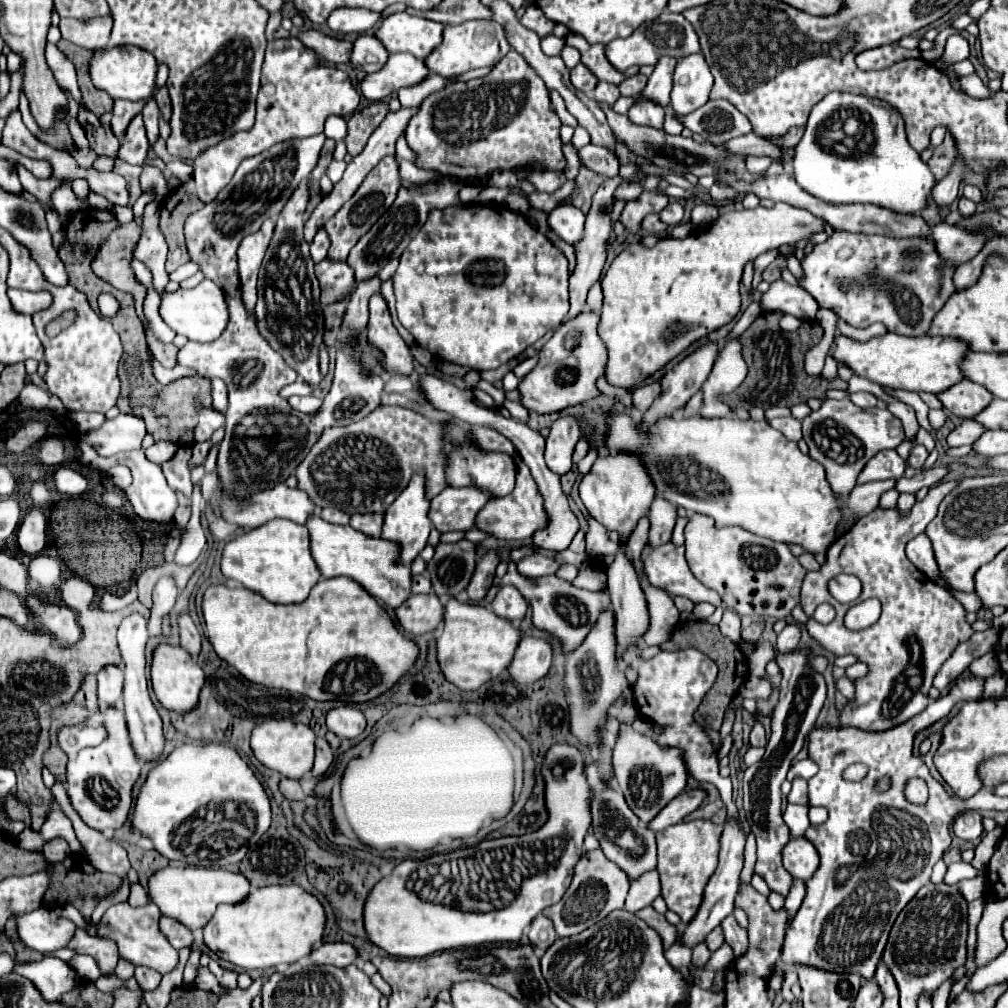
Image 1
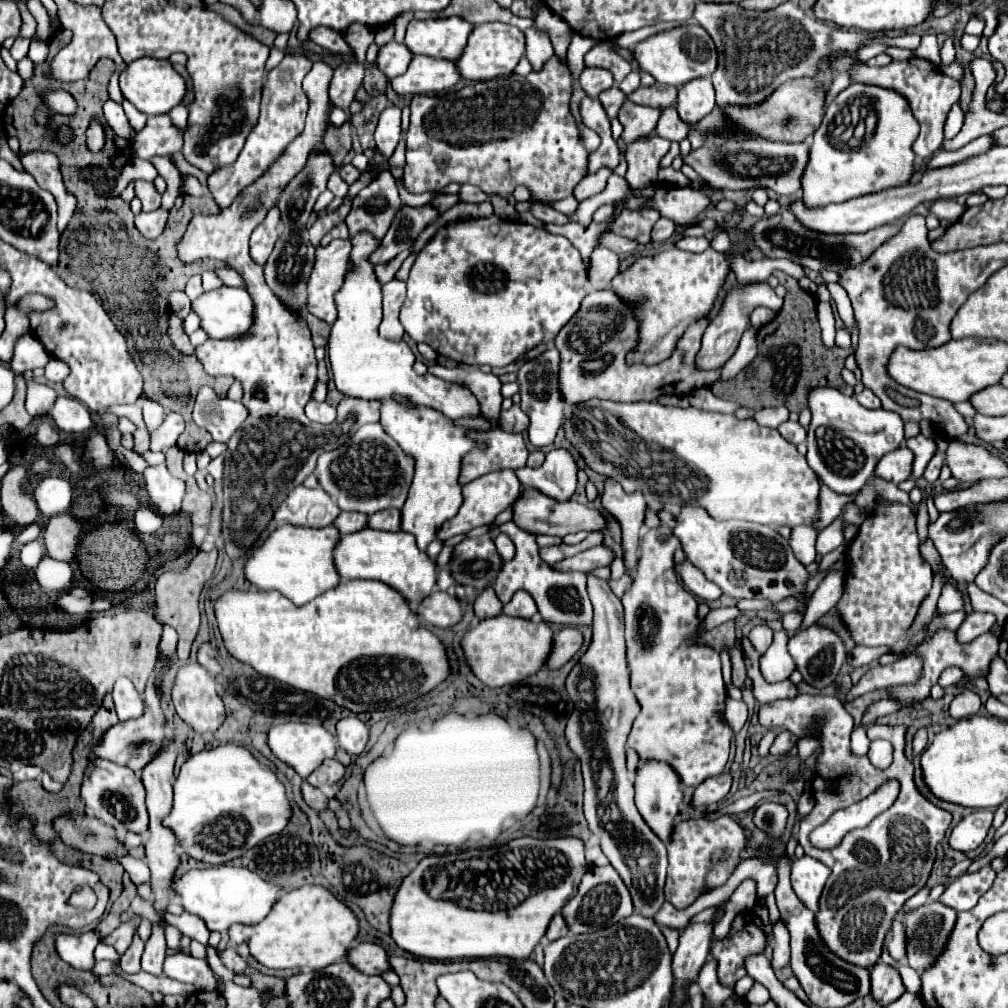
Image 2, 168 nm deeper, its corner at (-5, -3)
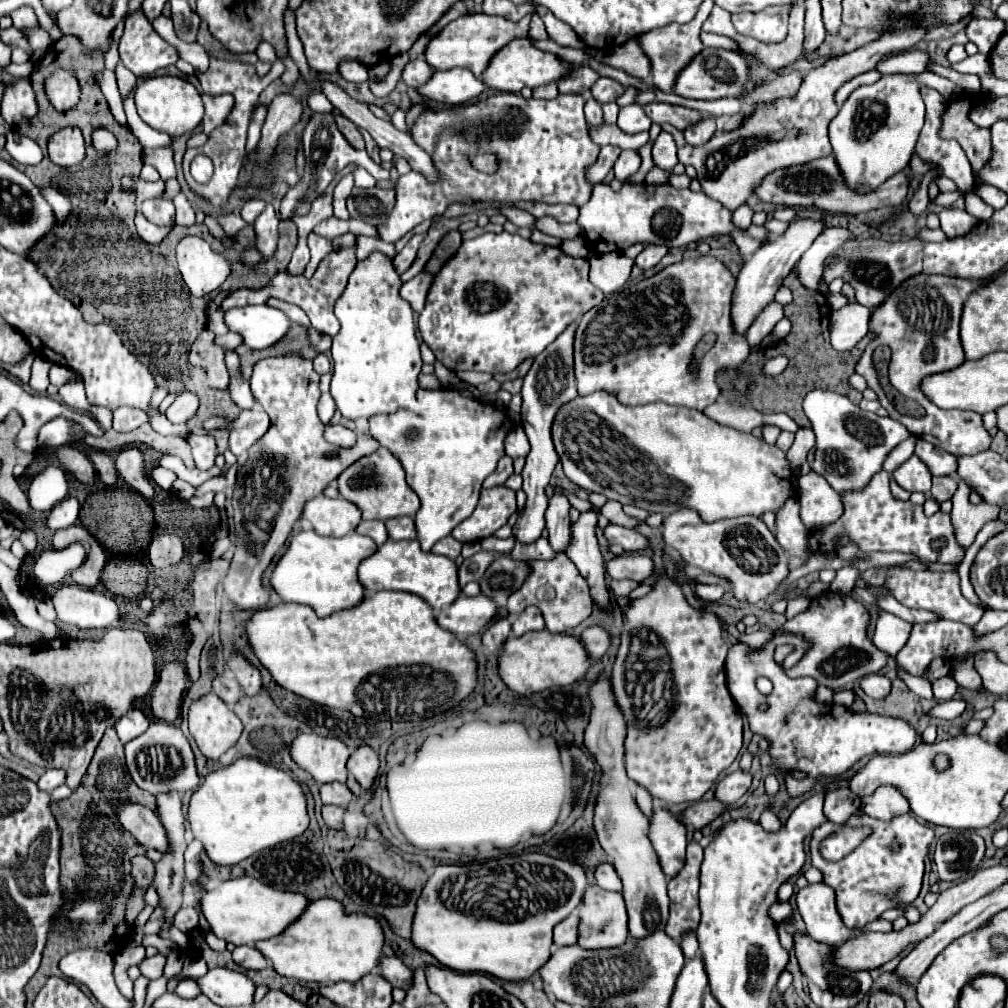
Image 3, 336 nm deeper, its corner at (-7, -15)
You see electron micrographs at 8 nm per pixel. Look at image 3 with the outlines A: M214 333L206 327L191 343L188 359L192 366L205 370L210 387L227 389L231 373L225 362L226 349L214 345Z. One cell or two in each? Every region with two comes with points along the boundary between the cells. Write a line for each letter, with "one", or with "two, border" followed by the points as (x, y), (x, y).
A: one

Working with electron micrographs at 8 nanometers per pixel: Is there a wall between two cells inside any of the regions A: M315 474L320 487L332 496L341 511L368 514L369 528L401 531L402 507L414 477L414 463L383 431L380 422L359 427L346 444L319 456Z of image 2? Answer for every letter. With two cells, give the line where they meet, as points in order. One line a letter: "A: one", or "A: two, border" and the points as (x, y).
A: two, border (401, 509), (399, 507), (387, 507), (375, 511), (370, 516)

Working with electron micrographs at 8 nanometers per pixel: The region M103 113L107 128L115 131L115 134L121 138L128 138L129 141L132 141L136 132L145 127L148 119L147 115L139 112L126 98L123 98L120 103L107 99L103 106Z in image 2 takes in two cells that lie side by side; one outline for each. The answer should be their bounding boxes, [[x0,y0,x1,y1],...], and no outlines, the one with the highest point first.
[[120,98,148,132],[103,99,136,141]]

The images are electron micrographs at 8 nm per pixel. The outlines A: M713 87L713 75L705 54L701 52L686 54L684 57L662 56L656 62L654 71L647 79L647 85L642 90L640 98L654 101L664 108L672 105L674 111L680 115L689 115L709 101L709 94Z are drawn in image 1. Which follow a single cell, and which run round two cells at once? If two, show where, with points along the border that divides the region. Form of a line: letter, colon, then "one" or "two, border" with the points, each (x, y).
A: two, border (677, 58), (672, 76), (672, 87), (669, 93), (669, 104)

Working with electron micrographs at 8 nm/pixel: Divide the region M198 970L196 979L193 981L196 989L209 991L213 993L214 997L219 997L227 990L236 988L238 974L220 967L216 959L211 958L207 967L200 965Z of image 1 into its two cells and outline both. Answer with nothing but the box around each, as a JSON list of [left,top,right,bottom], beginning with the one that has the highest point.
[[207,959,238,990],[193,965,227,997]]

